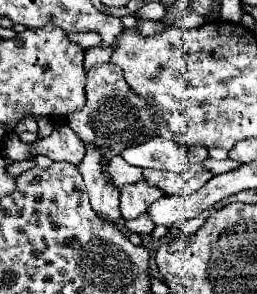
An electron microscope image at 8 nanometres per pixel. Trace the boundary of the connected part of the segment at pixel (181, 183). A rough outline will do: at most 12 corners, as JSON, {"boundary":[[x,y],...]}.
{"boundary":[[203,165],[183,173],[143,169],[149,185],[165,195],[187,195],[201,189],[213,175]]}

